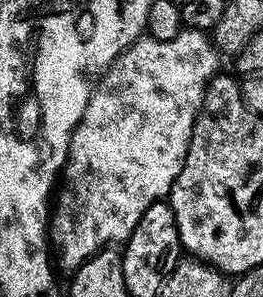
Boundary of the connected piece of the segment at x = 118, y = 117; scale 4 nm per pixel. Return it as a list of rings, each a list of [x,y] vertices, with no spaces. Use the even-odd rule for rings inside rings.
[[[184,28],[177,36],[173,36],[173,40],[153,40],[140,36],[105,71],[91,94],[77,128],[71,133],[61,185],[49,210],[47,236],[60,271],[74,272],[99,249],[126,243],[141,216],[145,216],[145,208],[154,202],[164,201],[170,195],[187,159],[195,116],[203,107],[207,85],[220,73],[219,61],[221,55],[215,49],[214,41],[204,31]]]

